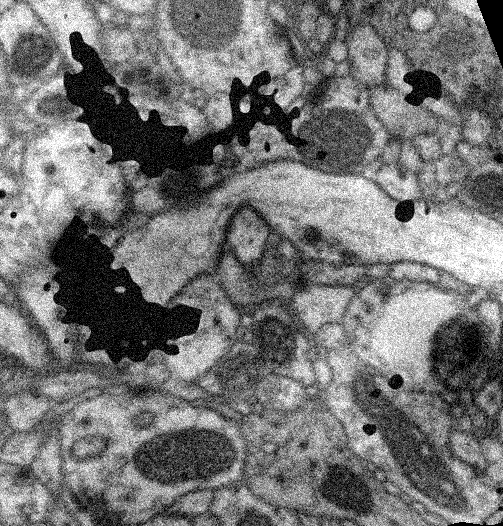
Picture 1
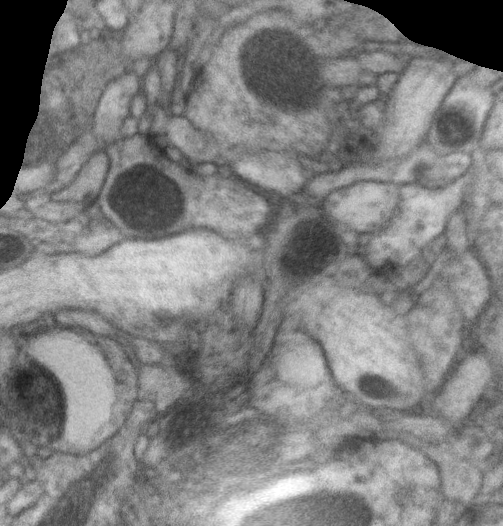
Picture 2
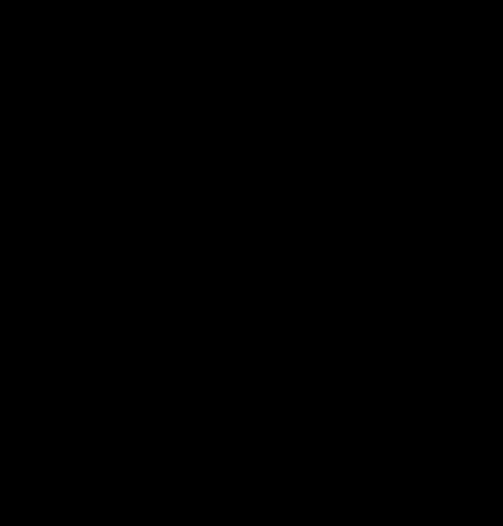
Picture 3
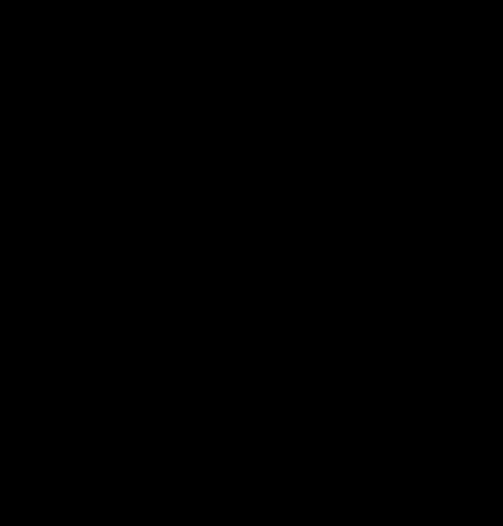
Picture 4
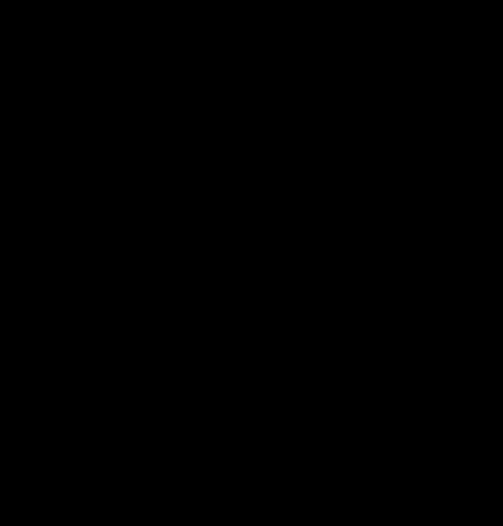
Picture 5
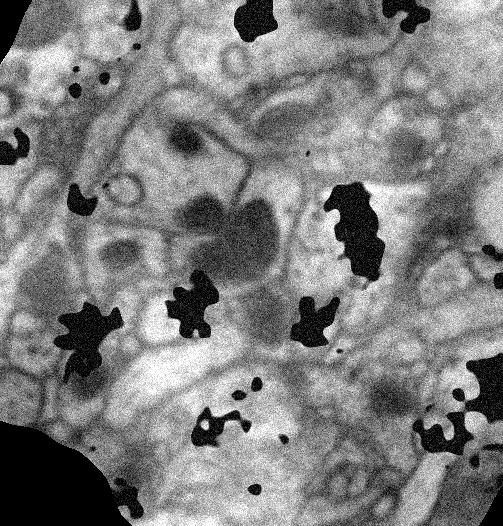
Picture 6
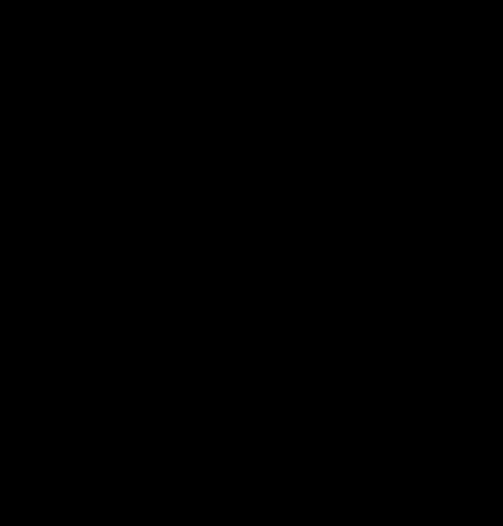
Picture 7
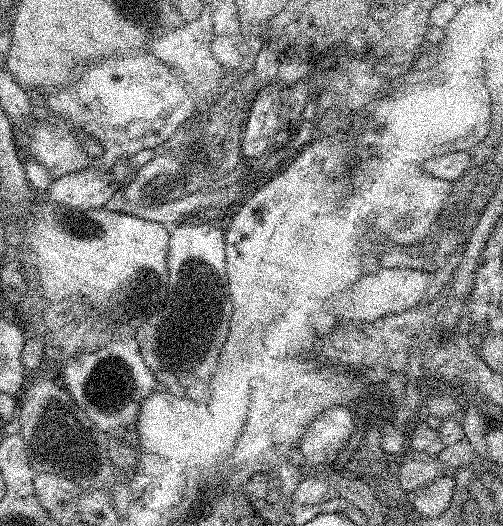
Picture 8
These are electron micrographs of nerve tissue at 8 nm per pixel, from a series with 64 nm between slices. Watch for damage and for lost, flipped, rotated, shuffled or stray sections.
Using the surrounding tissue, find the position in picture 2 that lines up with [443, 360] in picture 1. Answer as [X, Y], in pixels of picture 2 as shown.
[53, 416]

